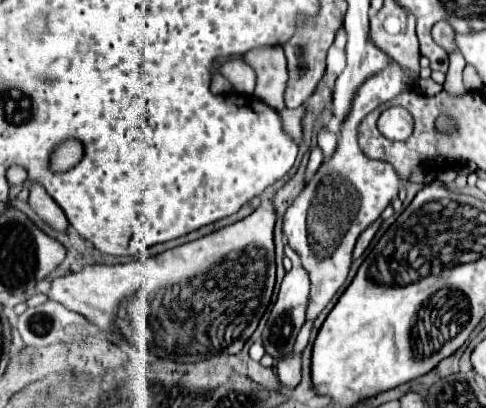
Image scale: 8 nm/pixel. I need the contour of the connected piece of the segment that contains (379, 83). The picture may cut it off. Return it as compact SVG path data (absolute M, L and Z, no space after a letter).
M397 61L365 79L365 83L355 91L351 109L343 119L335 153L321 163L317 173L305 183L303 191L283 215L283 235L287 237L287 245L301 257L301 263L311 277L307 319L315 319L345 283L357 237L375 219L379 219L383 209L399 193L401 177L393 165L387 161L373 161L357 147L357 127L369 111L377 109L385 101L395 99L409 87L411 81Z

